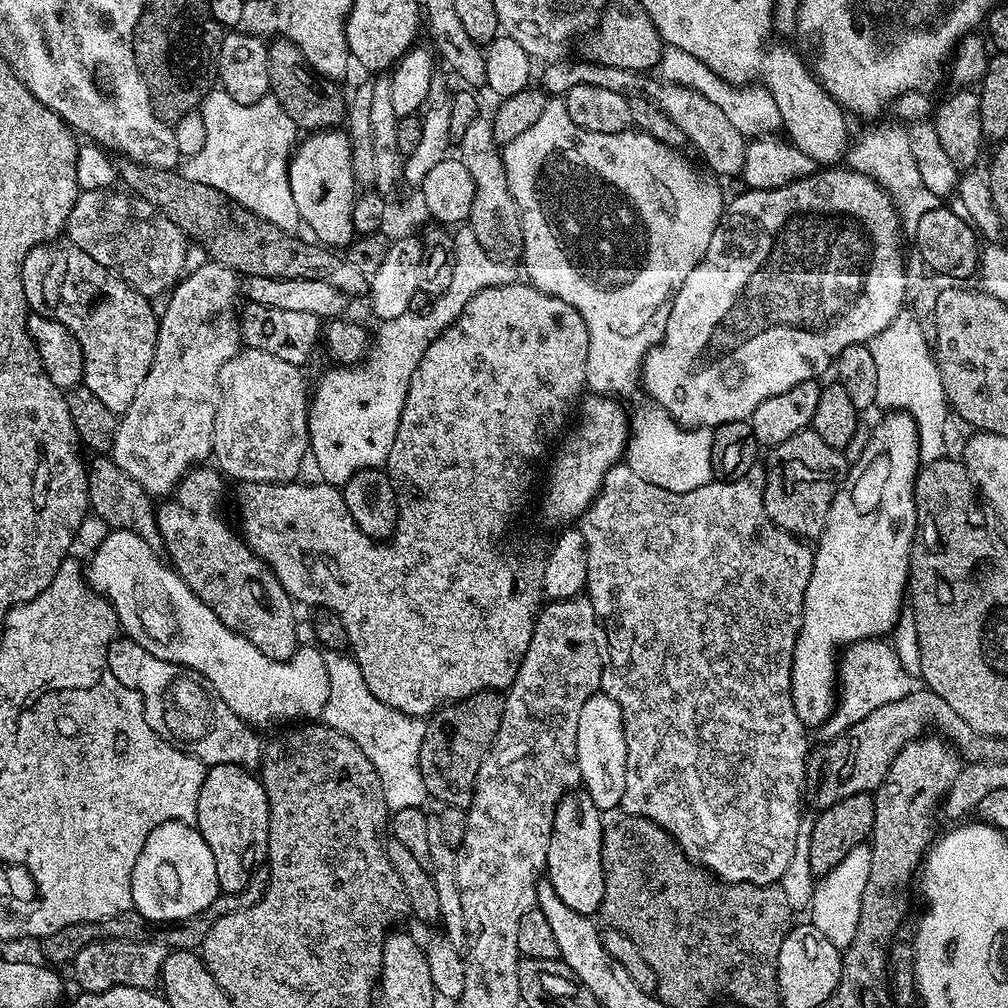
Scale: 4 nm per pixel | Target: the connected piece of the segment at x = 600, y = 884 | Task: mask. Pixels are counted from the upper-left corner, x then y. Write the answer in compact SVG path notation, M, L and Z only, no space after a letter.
M570 791L564 795L562 802L558 802L550 838L546 880L554 886L562 902L570 906L570 910L589 918L599 913L604 897L602 822L598 806L590 802L590 794L586 791Z

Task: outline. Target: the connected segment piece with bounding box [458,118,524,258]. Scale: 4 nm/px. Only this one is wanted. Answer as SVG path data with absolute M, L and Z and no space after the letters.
M491 119L475 120L467 128L466 134L458 142L458 159L465 164L470 175L474 178L474 202L470 207L467 223L472 224L472 236L479 247L492 257L511 257L512 251L519 249L524 243L520 233L520 211L506 178L504 158L501 149L494 138Z

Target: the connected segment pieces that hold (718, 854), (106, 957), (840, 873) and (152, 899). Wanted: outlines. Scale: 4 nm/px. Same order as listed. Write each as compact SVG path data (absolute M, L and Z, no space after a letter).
M627 462L614 465L604 476L602 486L598 494L592 499L592 505L588 507L583 516L578 521L578 527L582 538L586 542L586 578L588 587L586 595L591 600L596 617L600 619L600 626L604 629L606 641L606 675L603 677L602 684L609 696L613 696L622 710L624 719L624 733L626 734L626 794L622 794L620 807L625 812L646 818L658 826L662 826L671 834L677 844L684 849L685 856L695 862L699 867L707 870L713 877L719 878L725 884L774 884L779 882L786 866L790 866L790 858L794 858L794 846L798 842L798 830L802 813L800 813L800 803L806 800L806 781L810 776L810 743L806 726L798 718L794 710L794 698L792 697L792 659L796 649L796 639L802 626L802 614L804 613L804 595L806 586L810 582L812 573L813 549L808 548L796 536L791 536L787 532L787 527L781 526L777 521L766 518L764 509L764 468L760 466L752 467L741 480L713 482L706 486L698 486L698 490L690 490L686 494L674 494L662 490L662 486L653 486L650 482L638 478L634 470L630 470Z
M99 940L86 946L86 950L72 960L70 971L76 975L76 984L81 993L105 992L122 986L152 990L160 984L160 971L168 953L167 947L163 948L155 942L137 944L130 940Z
M867 843L854 846L854 850L850 850L850 854L846 854L846 858L842 858L842 862L831 865L827 869L825 876L821 875L816 882L816 889L812 895L812 907L810 909L810 923L818 930L822 930L822 935L834 942L834 946L841 950L850 946L850 942L854 942L854 934L858 930L858 918L862 910L862 894L866 890L866 882L870 878L870 858L872 857L871 847Z
M167 820L162 822L162 826L154 826L154 830L150 830L150 834L146 838L146 846L142 846L142 854L138 854L138 862L134 862L134 874L132 875L132 907L140 916L149 922L155 920L180 920L186 922L190 918L190 914L198 914L202 910L206 910L206 906L210 906L210 902L214 902L214 898L222 895L218 886L218 870L214 867L214 854L210 854L210 846L206 846L206 838L202 838L202 834L197 828L191 824L184 824L181 820Z

